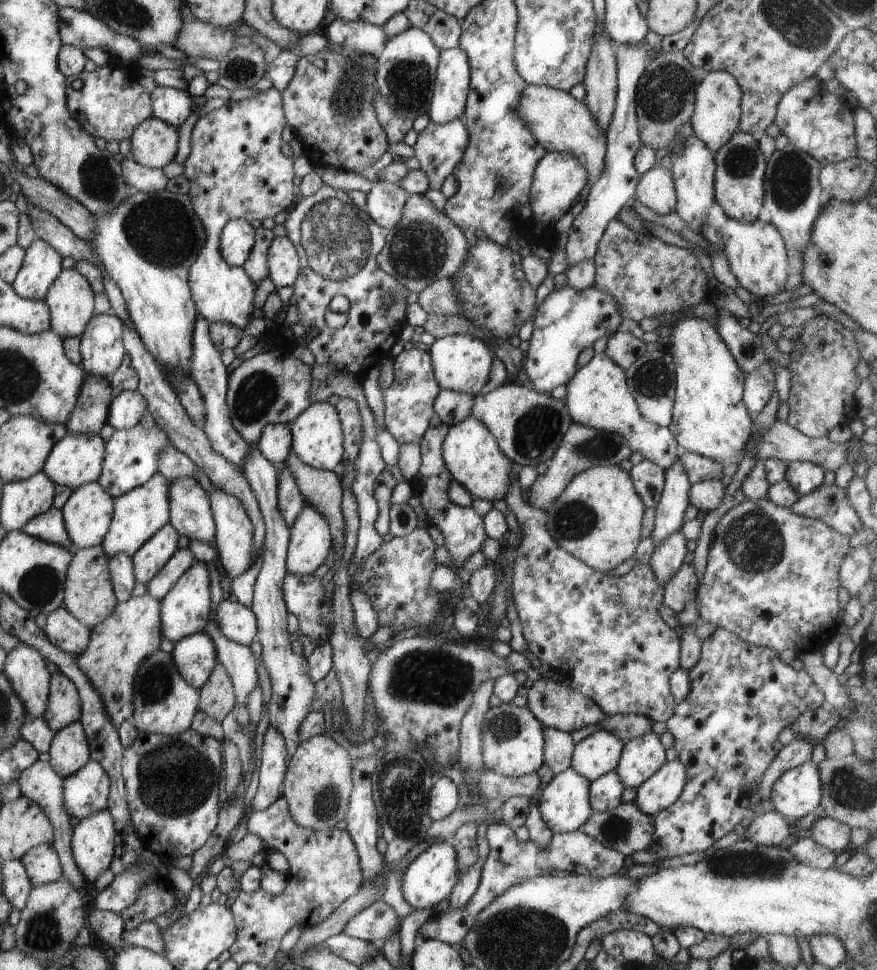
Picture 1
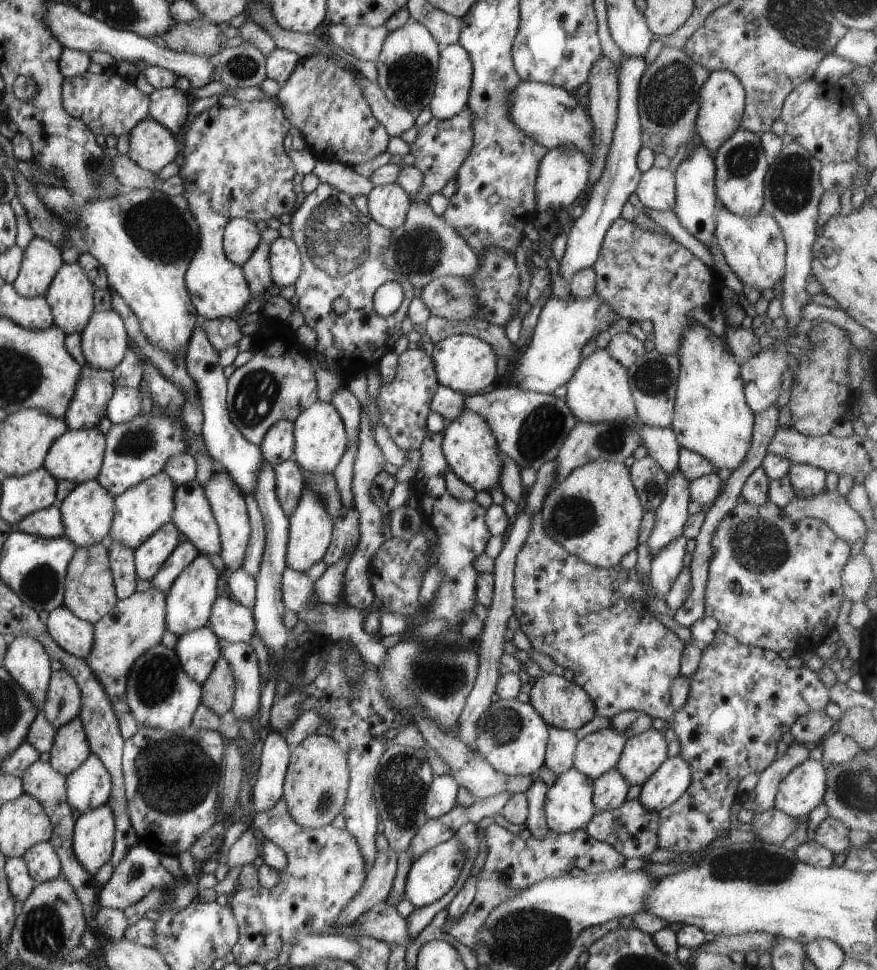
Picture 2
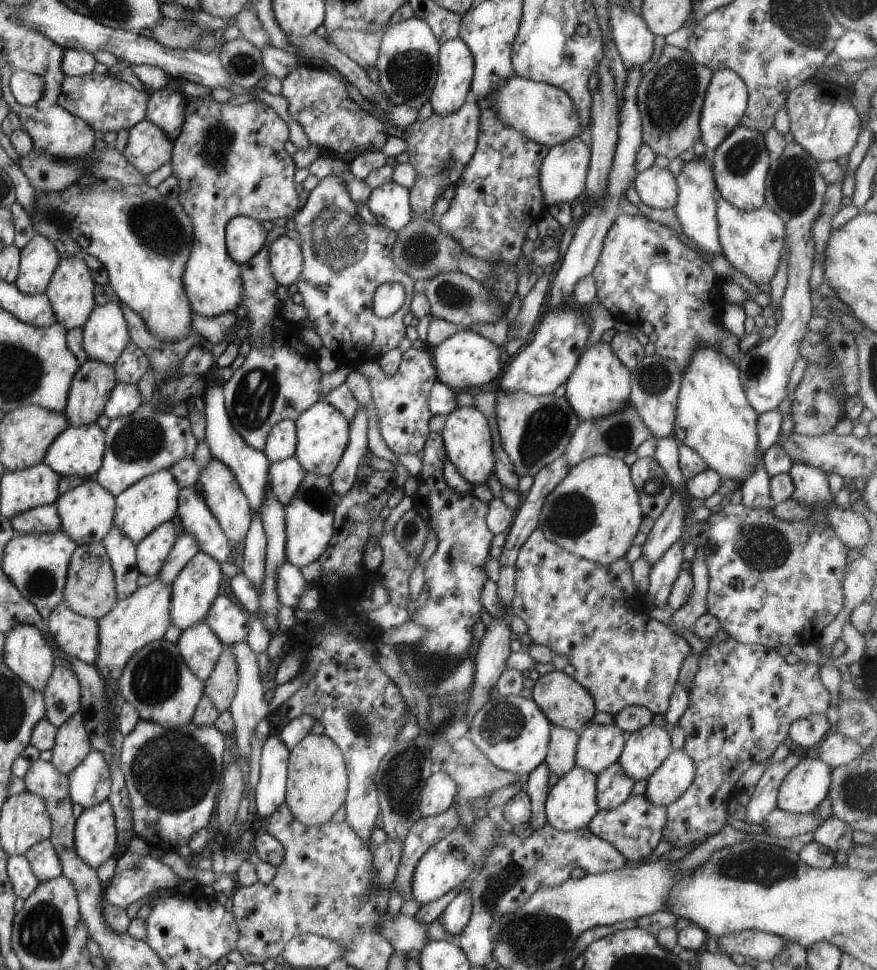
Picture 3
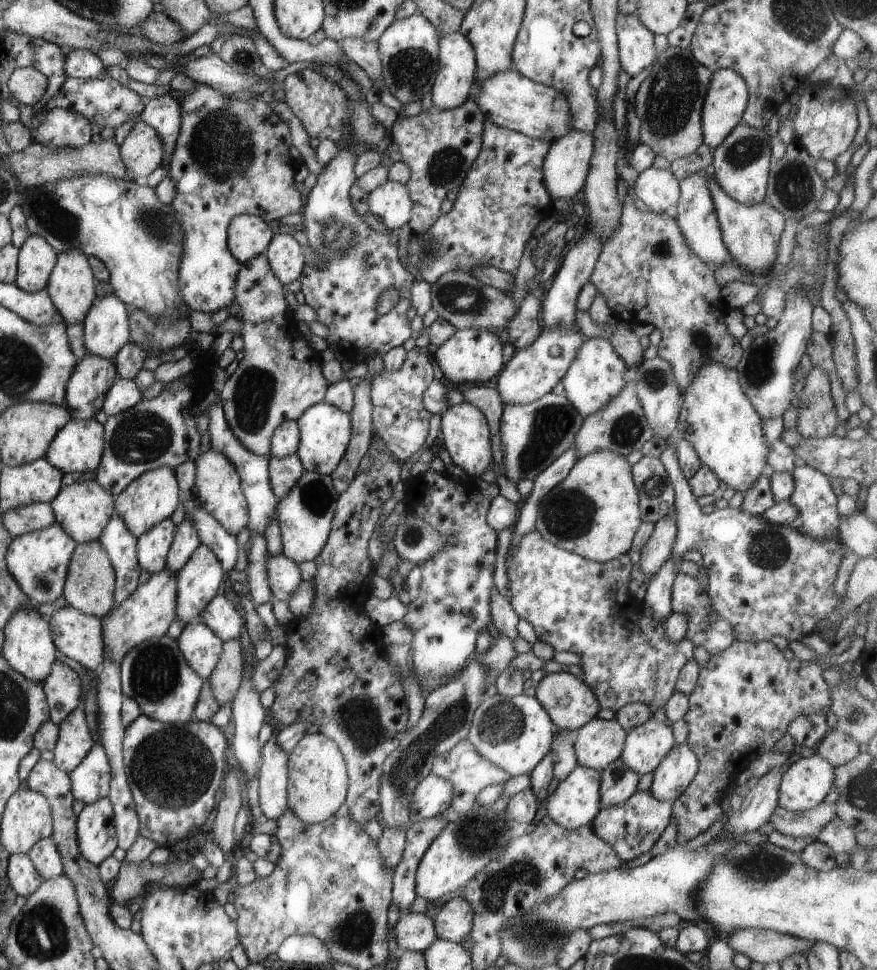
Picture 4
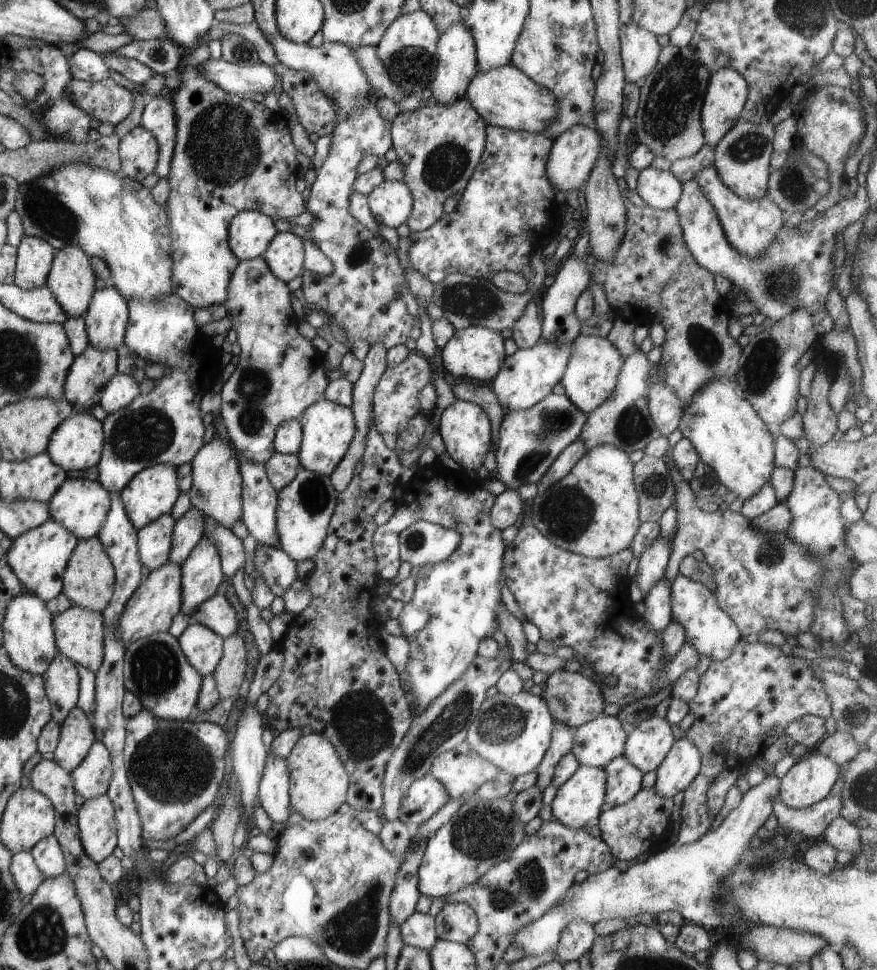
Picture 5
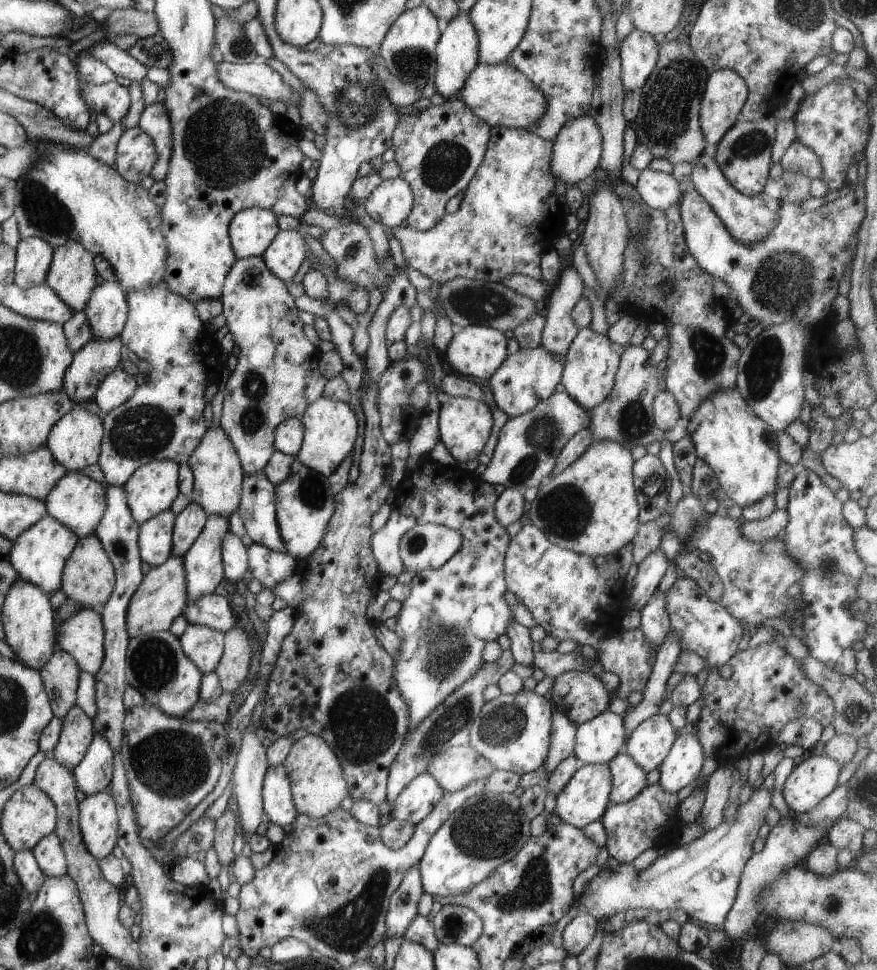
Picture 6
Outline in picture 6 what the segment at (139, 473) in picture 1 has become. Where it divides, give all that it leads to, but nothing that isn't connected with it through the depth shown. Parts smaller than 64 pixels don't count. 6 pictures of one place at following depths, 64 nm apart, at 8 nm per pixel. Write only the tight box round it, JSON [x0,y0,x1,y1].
[97,281,225,487]

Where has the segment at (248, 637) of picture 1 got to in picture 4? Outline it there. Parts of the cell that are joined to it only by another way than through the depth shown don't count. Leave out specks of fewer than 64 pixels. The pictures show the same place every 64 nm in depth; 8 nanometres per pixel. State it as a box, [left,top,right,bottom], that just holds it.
[198,595,245,641]

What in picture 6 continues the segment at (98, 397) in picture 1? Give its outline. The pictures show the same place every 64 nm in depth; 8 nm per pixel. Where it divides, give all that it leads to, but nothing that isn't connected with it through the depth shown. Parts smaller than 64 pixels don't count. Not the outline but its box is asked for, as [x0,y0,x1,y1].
[62,337,124,403]

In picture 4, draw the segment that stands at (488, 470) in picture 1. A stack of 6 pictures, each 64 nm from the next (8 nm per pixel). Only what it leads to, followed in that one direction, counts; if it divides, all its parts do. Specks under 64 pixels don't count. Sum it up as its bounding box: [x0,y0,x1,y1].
[438,401,492,485]

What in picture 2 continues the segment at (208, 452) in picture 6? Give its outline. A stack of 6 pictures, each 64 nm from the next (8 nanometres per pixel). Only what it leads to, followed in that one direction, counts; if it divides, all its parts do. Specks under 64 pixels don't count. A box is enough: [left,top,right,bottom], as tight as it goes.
[202,462,250,574]

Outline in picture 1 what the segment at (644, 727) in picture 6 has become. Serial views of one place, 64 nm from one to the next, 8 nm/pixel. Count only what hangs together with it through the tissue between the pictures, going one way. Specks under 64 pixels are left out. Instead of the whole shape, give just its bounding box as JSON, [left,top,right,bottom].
[613,732,665,788]

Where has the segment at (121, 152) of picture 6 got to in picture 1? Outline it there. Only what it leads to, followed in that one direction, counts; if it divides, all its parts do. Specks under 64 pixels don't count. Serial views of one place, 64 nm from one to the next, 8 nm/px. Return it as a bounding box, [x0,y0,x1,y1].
[129,117,177,169]

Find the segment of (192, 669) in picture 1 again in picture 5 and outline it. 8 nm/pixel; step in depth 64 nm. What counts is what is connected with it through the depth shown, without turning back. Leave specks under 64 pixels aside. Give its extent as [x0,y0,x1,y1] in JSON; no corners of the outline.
[177,621,222,675]

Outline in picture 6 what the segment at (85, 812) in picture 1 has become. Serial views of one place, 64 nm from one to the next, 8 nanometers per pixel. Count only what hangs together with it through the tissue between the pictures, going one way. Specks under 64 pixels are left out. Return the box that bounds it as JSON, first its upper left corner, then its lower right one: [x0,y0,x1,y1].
[72,733,113,796]

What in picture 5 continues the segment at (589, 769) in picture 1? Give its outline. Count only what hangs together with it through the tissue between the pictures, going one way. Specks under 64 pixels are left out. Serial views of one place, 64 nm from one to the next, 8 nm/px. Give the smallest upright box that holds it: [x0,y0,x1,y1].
[570,713,625,767]

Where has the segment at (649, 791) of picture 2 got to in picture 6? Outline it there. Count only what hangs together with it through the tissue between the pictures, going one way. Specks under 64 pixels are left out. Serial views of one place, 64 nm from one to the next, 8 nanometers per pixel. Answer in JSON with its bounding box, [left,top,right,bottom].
[657,729,703,793]

